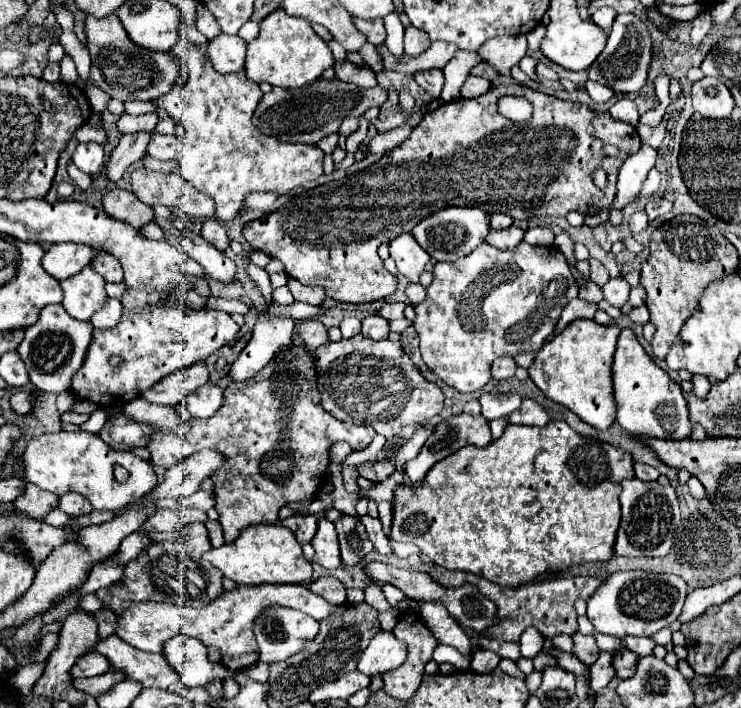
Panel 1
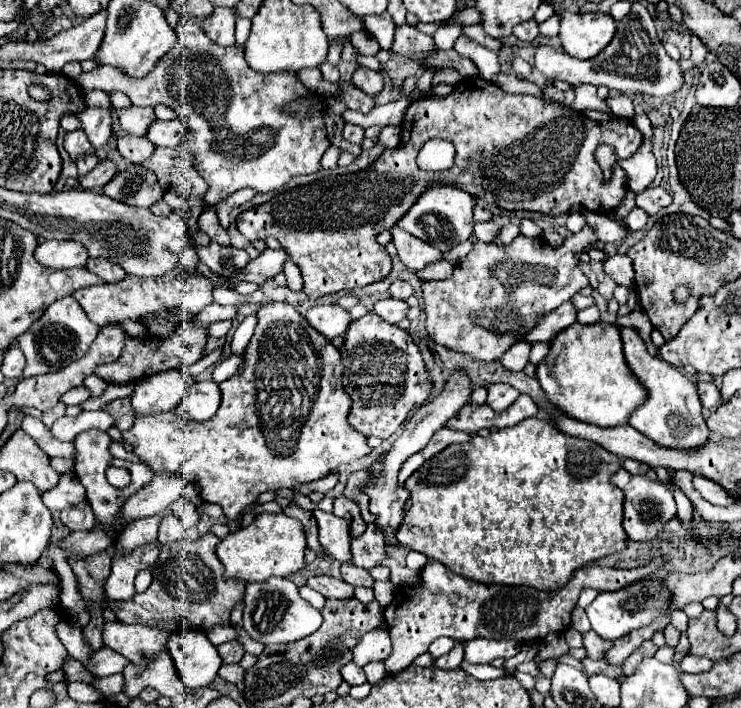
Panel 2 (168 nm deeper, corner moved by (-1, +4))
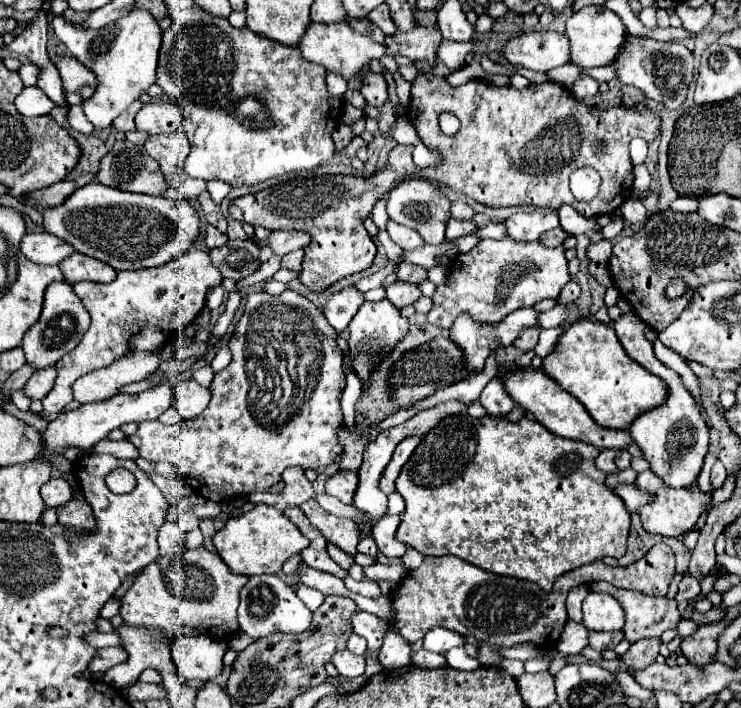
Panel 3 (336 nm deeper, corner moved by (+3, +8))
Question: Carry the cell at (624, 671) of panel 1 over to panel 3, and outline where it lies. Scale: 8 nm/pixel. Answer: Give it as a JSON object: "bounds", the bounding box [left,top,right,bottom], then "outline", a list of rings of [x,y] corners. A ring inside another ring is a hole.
{"bounds":[622,639,662,671],"outline":[[[642,639],[636,641],[626,655],[622,655],[622,661],[634,671],[634,669],[644,669],[648,665],[652,665],[656,661],[658,655],[658,647],[662,645],[660,639]]]}

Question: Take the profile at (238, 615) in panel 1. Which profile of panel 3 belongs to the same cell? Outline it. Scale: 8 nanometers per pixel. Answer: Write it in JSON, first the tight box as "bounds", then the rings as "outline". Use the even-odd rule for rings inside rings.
{"bounds":[296,585,324,609],"outline":[[[298,585],[298,589],[296,589],[296,595],[306,603],[306,607],[308,609],[318,609],[322,603],[324,603],[324,595],[322,593],[318,593],[316,589],[310,589],[310,587],[306,587],[306,585]]]}

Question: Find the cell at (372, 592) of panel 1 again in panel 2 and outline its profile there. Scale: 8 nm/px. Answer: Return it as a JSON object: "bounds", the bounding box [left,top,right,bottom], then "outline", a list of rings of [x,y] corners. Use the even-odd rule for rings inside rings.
{"bounds":[342,563,374,587],"outline":[[[344,563],[342,565],[342,579],[354,587],[374,587],[374,579],[368,571],[352,565],[352,563]]]}

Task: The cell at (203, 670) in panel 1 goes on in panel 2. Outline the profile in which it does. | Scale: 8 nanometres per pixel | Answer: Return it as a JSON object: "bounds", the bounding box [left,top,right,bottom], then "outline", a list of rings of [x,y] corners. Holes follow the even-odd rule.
{"bounds":[168,629,222,687],"outline":[[[200,629],[174,631],[168,641],[168,651],[186,687],[210,685],[222,667],[216,647]]]}

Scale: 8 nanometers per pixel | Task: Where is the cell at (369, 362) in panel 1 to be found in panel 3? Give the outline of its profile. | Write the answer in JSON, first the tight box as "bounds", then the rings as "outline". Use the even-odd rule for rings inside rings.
{"bounds":[348,299,408,381],"outline":[[[388,299],[366,301],[360,307],[360,311],[354,315],[354,319],[350,321],[348,329],[350,329],[348,347],[350,347],[350,355],[352,355],[350,365],[354,367],[358,377],[362,381],[366,381],[370,371],[382,361],[382,357],[386,357],[386,353],[394,349],[396,341],[400,341],[408,333],[408,319],[402,317],[400,309],[396,305],[392,305]]]}

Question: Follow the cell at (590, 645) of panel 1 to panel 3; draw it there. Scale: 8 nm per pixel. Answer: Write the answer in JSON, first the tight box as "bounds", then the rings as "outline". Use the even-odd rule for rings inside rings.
{"bounds":[590,631,624,651],"outline":[[[590,631],[590,647],[596,651],[604,651],[604,649],[614,649],[622,639],[624,633],[622,631],[612,631],[612,633],[602,633],[602,631]]]}

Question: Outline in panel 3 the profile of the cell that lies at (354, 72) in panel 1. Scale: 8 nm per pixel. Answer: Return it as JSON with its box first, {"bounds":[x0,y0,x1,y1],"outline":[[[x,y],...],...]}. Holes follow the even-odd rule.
{"bounds":[362,73,388,107],"outline":[[[368,73],[364,77],[362,85],[362,95],[372,107],[382,107],[388,101],[388,91],[386,91],[386,81],[378,73]]]}

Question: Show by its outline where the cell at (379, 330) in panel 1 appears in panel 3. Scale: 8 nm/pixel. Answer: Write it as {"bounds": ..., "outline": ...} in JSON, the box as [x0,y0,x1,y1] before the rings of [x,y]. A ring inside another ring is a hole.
{"bounds":[386,281,422,309],"outline":[[[404,281],[392,283],[392,285],[386,289],[386,293],[388,293],[388,299],[394,301],[394,305],[396,305],[398,309],[402,309],[402,307],[406,307],[406,305],[412,305],[416,299],[422,297],[422,291],[418,289],[418,285],[414,285],[414,283],[404,283]]]}

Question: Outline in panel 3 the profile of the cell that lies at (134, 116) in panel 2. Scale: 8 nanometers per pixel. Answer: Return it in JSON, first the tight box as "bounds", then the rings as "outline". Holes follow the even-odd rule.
{"bounds":[112,101,142,131],"outline":[[[136,101],[136,103],[132,103],[122,115],[118,115],[114,121],[112,121],[112,127],[114,129],[118,129],[118,131],[134,131],[136,127],[134,127],[134,117],[136,117],[136,113],[140,111],[140,107],[142,107],[142,101]]]}

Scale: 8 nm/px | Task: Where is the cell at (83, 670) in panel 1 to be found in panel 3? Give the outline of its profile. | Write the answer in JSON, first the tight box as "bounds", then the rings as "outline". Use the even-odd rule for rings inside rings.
{"bounds":[88,647,128,673],"outline":[[[104,647],[104,649],[100,649],[100,651],[96,653],[96,657],[90,661],[88,669],[90,669],[92,673],[106,673],[110,667],[120,665],[120,663],[124,663],[126,659],[128,659],[126,649],[122,649],[122,647]]]}

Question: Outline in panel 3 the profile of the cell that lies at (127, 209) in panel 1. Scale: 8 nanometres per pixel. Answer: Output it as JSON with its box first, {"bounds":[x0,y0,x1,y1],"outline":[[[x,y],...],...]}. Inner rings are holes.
{"bounds":[96,139,168,195],"outline":[[[126,139],[116,141],[114,147],[102,157],[96,179],[108,187],[116,187],[122,191],[132,191],[132,193],[146,193],[146,195],[162,195],[168,189],[168,183],[160,171],[160,165],[148,157],[144,147],[130,145]]]}

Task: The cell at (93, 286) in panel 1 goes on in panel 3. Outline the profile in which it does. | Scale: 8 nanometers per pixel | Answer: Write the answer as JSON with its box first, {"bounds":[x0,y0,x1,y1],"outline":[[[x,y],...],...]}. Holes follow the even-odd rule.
{"bounds":[42,247,222,415],"outline":[[[196,247],[154,269],[120,271],[112,283],[76,283],[74,291],[86,305],[92,325],[78,347],[62,357],[62,361],[56,361],[58,377],[52,391],[42,399],[44,413],[58,415],[70,401],[74,401],[72,385],[88,371],[106,367],[132,351],[156,351],[168,341],[176,337],[180,339],[184,329],[204,309],[208,289],[220,283],[222,275],[212,265],[208,253]]]}

